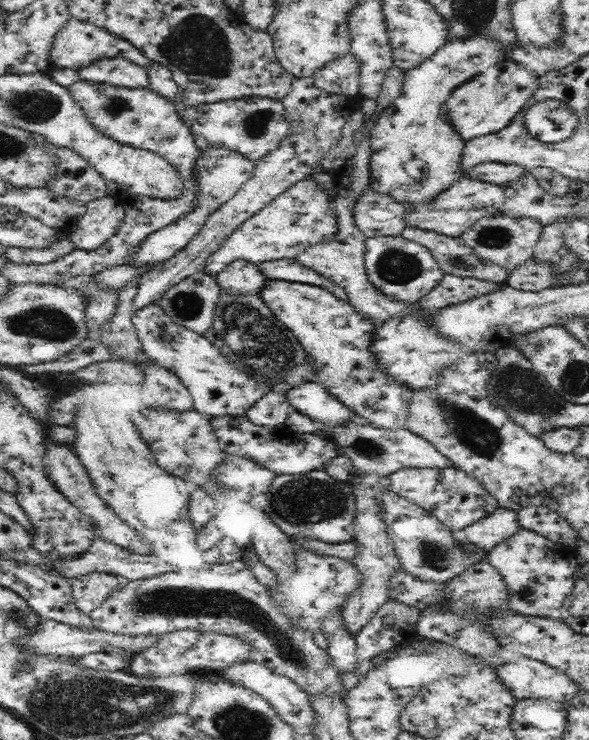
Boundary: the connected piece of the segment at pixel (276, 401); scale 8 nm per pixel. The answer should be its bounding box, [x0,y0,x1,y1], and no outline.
[247,390,291,426]

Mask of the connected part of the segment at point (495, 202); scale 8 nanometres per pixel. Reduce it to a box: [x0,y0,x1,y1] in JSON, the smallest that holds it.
[401,175,508,236]

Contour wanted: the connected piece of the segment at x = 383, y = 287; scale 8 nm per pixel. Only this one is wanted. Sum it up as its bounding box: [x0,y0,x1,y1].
[365,234,445,306]

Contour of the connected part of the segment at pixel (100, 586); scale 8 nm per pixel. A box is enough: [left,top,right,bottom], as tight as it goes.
[73,573,118,616]

